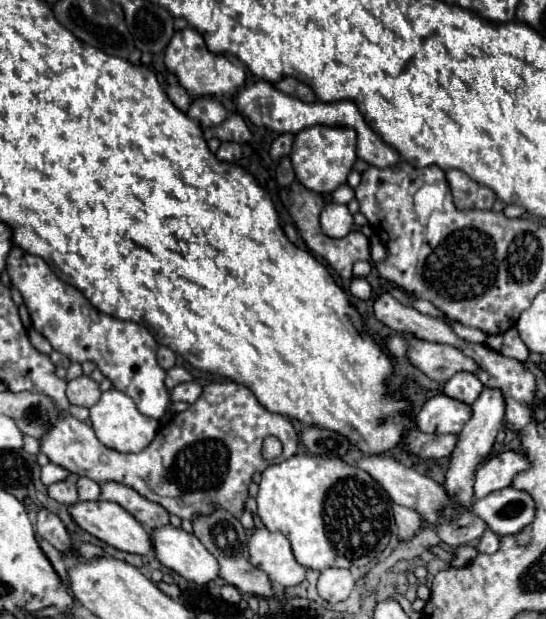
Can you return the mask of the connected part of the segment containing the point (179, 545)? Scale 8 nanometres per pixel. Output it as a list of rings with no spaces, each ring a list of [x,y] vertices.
[[[165,525],[151,531],[151,543],[159,563],[173,569],[187,581],[205,585],[219,577],[217,559],[193,533],[187,533],[181,527]]]

